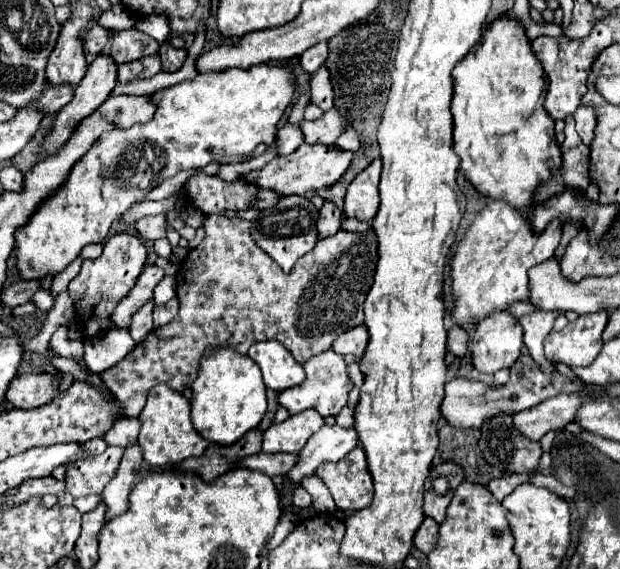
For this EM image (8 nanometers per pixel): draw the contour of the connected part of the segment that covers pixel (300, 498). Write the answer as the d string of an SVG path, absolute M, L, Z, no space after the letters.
M297 488L297 490L293 492L293 504L299 506L299 508L311 506L311 494L309 494L305 488Z

